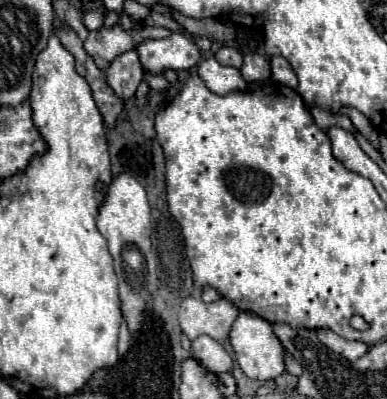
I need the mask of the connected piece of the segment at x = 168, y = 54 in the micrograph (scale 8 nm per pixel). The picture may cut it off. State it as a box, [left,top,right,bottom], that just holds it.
[135,34,199,76]

